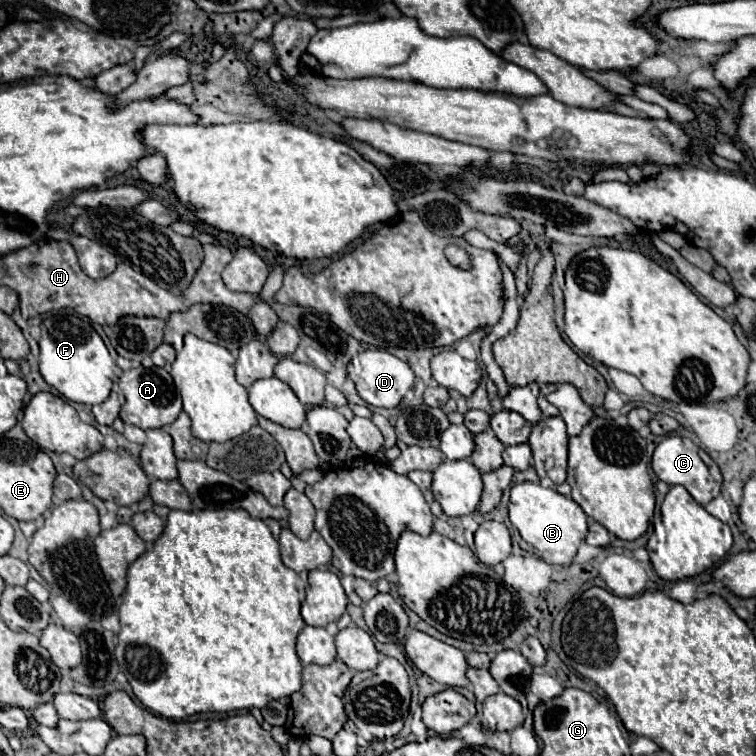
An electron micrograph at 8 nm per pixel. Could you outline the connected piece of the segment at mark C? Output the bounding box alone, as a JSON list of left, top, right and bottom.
[651,435,723,505]

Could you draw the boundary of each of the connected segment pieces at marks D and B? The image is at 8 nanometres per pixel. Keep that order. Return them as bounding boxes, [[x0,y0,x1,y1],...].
[[347,347,415,407],[509,481,587,565]]

